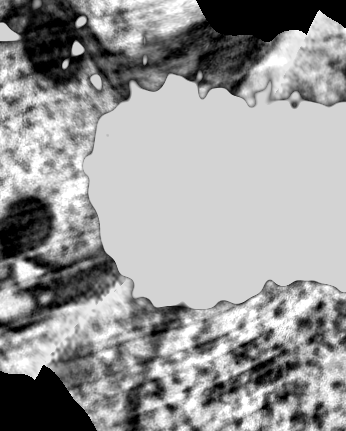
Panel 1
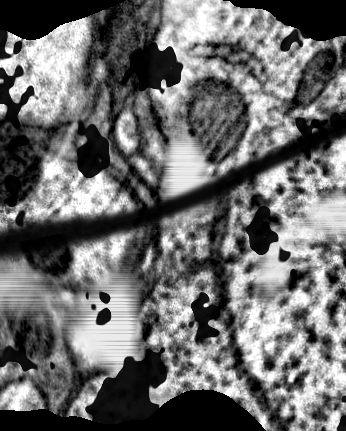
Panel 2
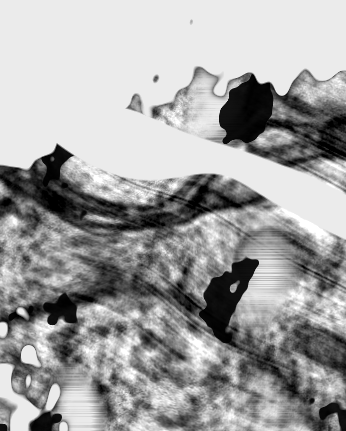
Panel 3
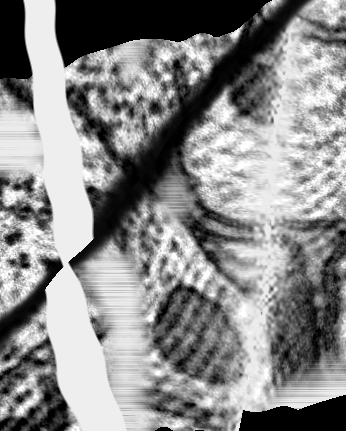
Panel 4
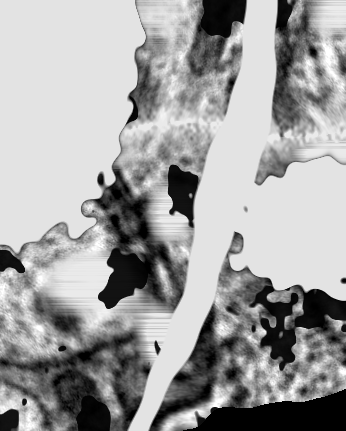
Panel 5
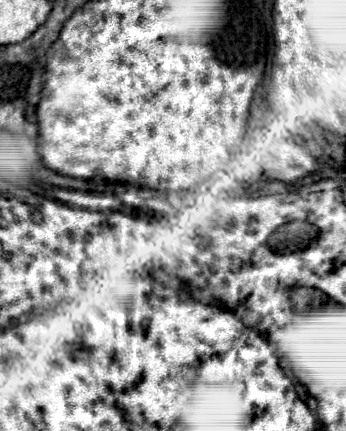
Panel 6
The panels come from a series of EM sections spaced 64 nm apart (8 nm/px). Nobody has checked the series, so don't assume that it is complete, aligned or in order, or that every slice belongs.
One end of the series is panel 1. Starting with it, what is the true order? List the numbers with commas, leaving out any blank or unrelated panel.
1, 4, 2, 3, 5, 6

